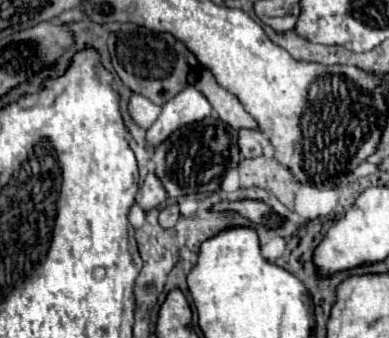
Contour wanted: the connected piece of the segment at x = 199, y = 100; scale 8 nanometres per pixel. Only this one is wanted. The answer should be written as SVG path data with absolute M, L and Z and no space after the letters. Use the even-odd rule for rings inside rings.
M188 86L178 96L174 96L170 102L162 106L162 114L158 120L148 128L148 144L158 146L164 142L176 128L198 122L212 114L212 104L206 100L206 96L196 90L194 86Z

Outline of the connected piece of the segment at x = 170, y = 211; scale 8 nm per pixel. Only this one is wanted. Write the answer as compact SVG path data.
M174 204L174 206L164 208L164 210L160 212L160 218L158 218L158 220L160 220L162 228L172 228L178 218L180 218L180 210L178 210L178 206Z

